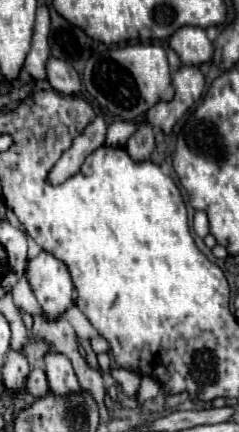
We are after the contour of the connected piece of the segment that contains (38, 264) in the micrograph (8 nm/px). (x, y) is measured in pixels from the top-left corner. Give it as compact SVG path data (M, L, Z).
M40 252L34 260L30 260L26 278L46 318L54 320L74 304L74 286L70 272L66 264L52 254Z

